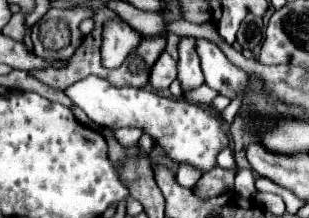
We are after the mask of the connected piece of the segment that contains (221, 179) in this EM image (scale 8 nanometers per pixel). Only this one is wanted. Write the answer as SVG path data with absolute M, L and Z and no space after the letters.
M214 167L210 171L206 171L200 181L194 187L196 195L202 195L204 199L214 197L214 195L222 195L234 189L234 171L232 169L222 169L222 167Z

